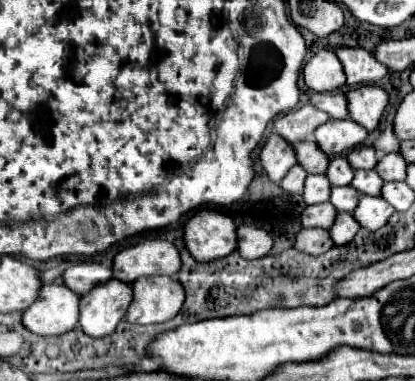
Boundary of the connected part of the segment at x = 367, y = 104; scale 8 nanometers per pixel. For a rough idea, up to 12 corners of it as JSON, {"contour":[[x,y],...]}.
{"contour":[[364,85],[346,97],[350,119],[374,131],[388,105],[382,87]]}

